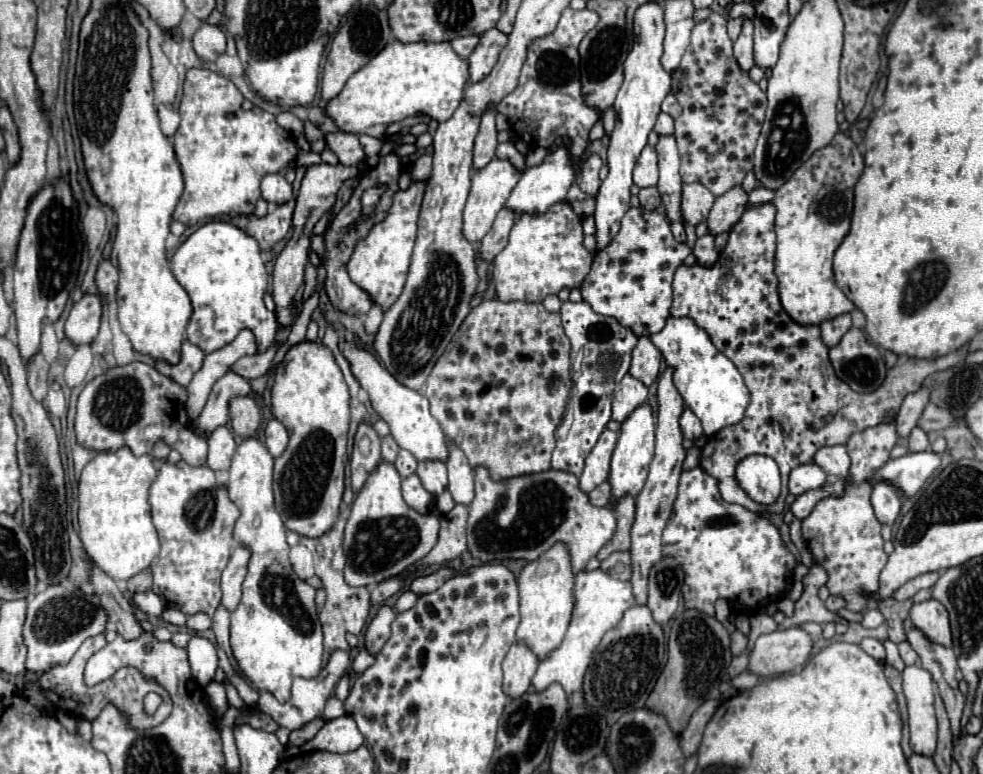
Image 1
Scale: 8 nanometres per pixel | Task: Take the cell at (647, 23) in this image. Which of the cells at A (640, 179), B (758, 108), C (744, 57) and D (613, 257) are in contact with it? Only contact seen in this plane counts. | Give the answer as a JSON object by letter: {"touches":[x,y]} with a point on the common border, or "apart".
{"A":{"touches":[636,163]},"B":{"touches":[671,82]},"C":"apart","D":{"touches":[618,230]}}

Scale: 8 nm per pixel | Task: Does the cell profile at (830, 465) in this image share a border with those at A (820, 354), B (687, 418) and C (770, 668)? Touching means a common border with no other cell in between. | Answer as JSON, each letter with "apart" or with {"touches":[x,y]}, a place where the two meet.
{"A":{"touches":[825,446]},"B":"apart","C":"apart"}

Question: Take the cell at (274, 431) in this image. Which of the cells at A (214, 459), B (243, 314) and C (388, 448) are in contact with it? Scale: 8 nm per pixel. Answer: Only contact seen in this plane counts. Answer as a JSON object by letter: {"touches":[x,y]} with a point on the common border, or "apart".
{"A":"apart","B":"apart","C":"apart"}

